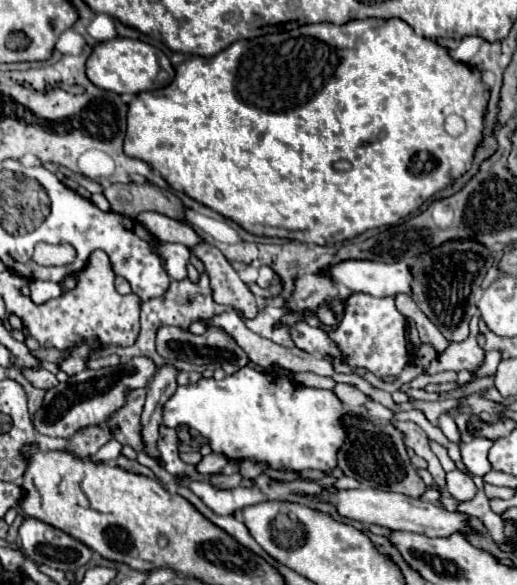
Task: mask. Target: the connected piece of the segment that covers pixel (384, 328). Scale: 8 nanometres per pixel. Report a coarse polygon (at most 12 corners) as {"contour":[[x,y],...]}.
{"contour":[[351,293],[345,315],[315,311],[335,327],[343,363],[377,379],[411,361],[407,319],[391,297]]}

